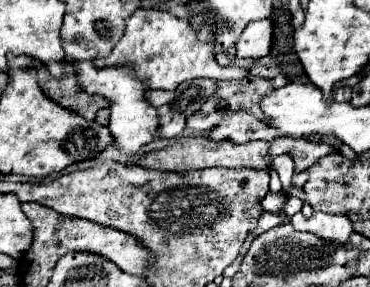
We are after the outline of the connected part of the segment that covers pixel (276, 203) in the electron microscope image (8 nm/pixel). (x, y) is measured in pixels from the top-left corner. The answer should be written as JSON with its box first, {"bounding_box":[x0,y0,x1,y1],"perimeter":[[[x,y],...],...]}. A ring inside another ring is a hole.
{"bounding_box":[261,191,288,214],"perimeter":[[[286,191],[279,193],[269,192],[261,204],[264,210],[276,214],[282,209],[282,204],[288,195]]]}

